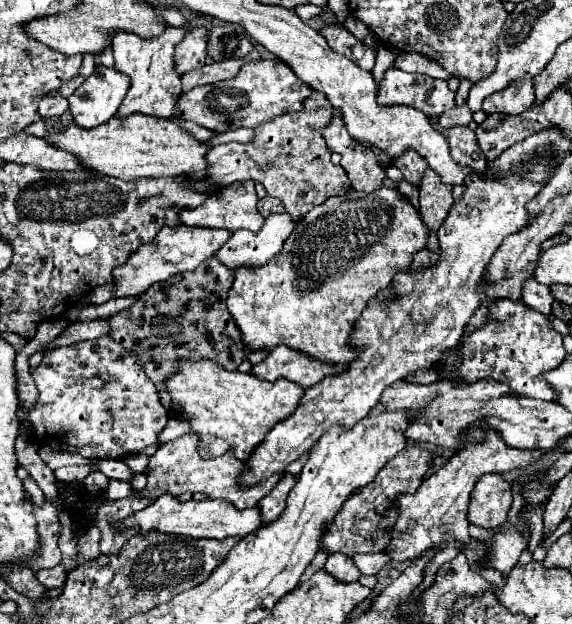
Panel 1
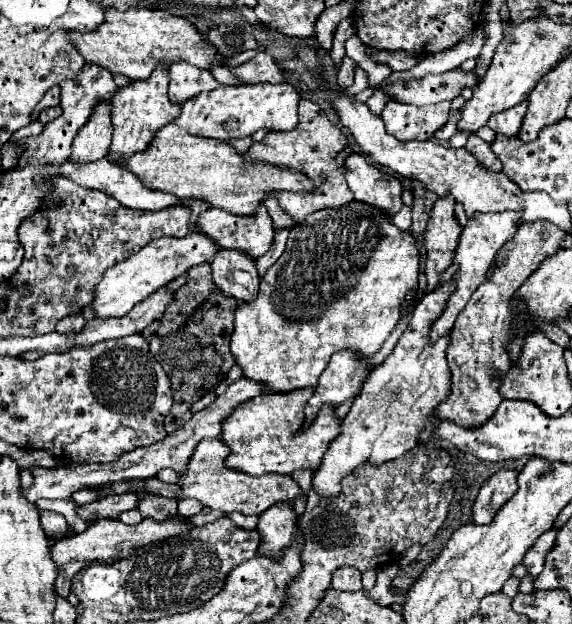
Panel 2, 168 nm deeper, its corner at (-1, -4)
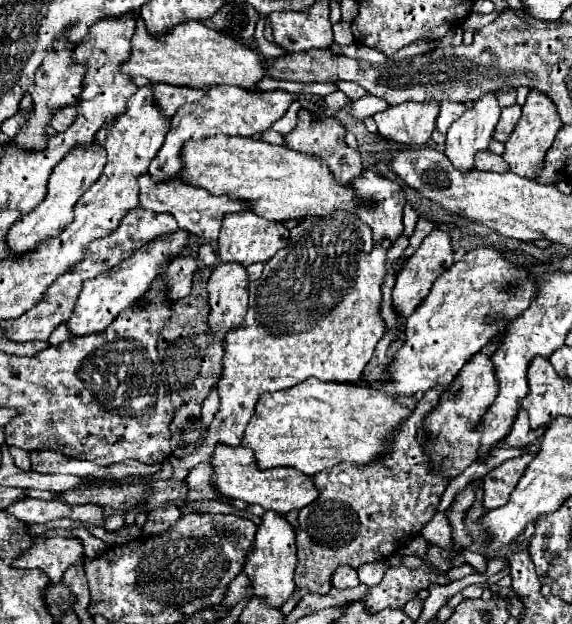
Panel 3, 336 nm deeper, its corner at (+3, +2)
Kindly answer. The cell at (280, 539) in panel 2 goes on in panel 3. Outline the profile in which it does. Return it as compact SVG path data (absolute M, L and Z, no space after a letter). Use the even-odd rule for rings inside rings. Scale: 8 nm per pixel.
M266 512L262 516L262 524L258 526L258 532L256 532L256 538L254 538L254 550L248 556L248 562L244 566L244 574L252 582L254 596L262 598L266 606L280 608L292 596L292 592L296 590L294 570L296 570L296 540L294 540L294 530L276 512Z

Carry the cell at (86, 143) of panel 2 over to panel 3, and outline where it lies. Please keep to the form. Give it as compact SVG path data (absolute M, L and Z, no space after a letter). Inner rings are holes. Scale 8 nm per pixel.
M92 144L86 148L76 148L72 150L50 174L48 180L48 192L44 202L40 202L40 206L36 206L36 210L32 210L32 214L24 214L24 218L20 218L20 222L16 222L16 226L12 226L12 230L8 232L8 250L12 250L10 256L20 256L26 252L36 250L36 246L40 246L40 242L58 236L74 218L74 206L78 202L78 198L84 194L84 190L88 190L88 186L92 186L92 182L96 182L96 178L100 178L102 168L104 168L104 150L100 144Z

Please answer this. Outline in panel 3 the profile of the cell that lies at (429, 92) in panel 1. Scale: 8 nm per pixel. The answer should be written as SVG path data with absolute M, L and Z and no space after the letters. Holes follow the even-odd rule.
M404 102L374 114L378 134L390 142L420 148L430 142L436 128L438 104L436 102Z

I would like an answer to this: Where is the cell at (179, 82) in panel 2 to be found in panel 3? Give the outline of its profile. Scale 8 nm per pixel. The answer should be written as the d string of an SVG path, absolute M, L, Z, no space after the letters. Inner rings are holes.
M168 84L152 86L152 100L156 102L156 106L160 106L164 118L172 118L182 104L196 102L196 98L200 98L202 94L204 90L186 88L186 86L168 86Z

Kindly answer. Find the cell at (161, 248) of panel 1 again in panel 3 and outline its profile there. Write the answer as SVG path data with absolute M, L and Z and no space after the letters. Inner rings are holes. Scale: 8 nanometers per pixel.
M176 230L172 234L164 234L164 236L156 238L154 242L142 246L136 254L132 254L132 258L126 258L124 262L120 262L112 270L108 270L108 272L104 272L104 274L100 274L96 278L86 280L80 294L78 294L74 312L66 322L68 332L72 336L88 336L88 334L96 334L96 332L106 330L106 326L112 324L114 318L122 310L132 306L148 290L150 282L158 274L158 268L162 264L168 264L170 258L182 254L188 238L190 238L190 234L186 230Z

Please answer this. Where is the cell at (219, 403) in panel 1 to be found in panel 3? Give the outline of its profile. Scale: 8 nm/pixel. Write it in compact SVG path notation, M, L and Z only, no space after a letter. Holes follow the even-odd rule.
M308 378L294 388L264 394L258 400L256 414L248 422L242 446L254 450L262 470L292 466L314 476L340 462L368 466L390 448L396 430L408 414L410 408L388 398L388 394L376 394L376 390L368 386Z

